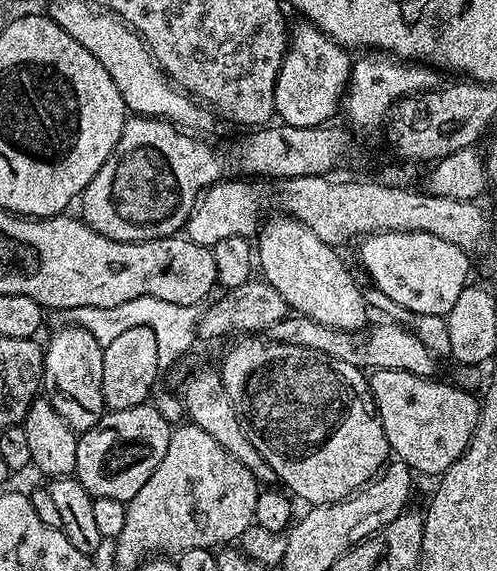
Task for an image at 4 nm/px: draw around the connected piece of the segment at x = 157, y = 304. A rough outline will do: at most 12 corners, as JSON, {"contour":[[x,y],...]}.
{"contour":[[139,297],[112,308],[57,311],[103,348],[148,327],[168,367],[197,343],[201,305]]}

